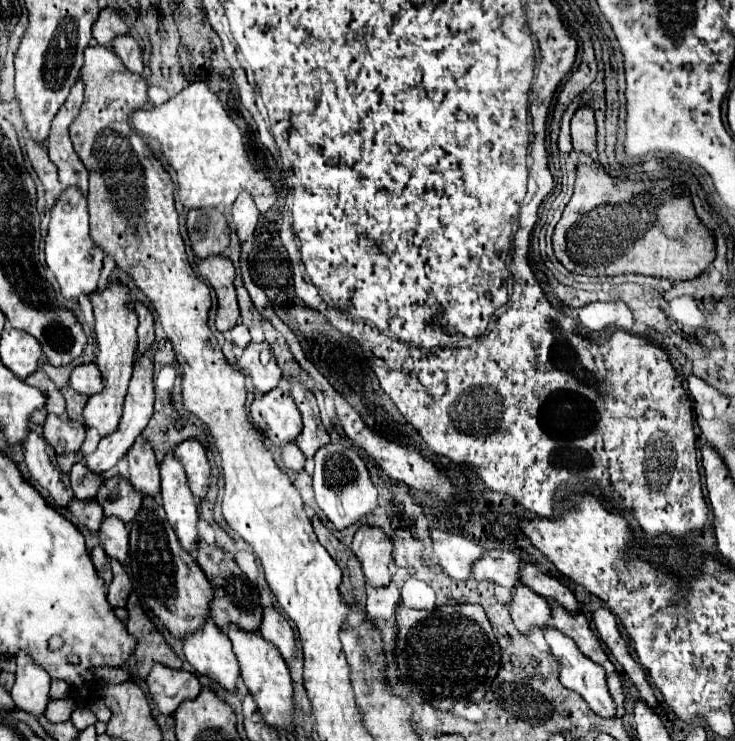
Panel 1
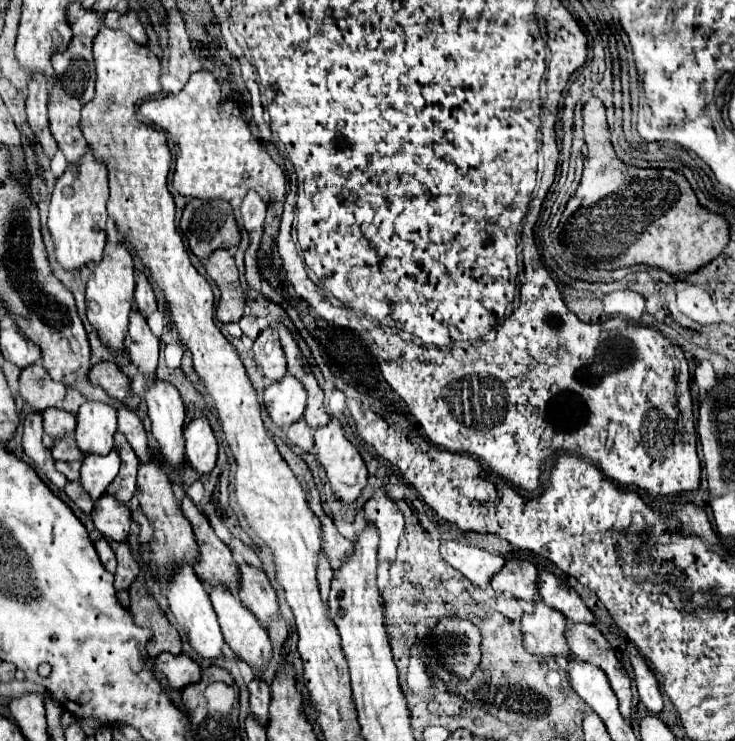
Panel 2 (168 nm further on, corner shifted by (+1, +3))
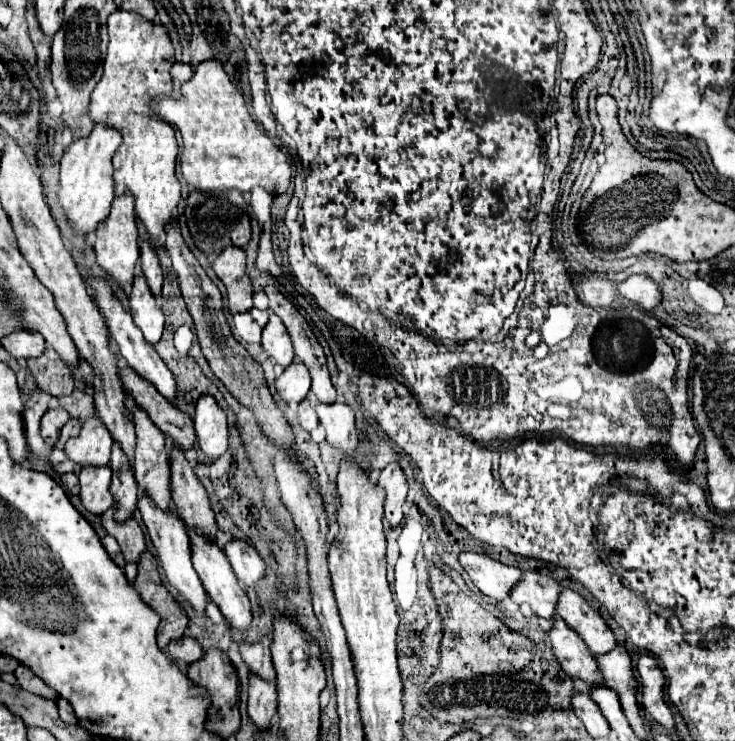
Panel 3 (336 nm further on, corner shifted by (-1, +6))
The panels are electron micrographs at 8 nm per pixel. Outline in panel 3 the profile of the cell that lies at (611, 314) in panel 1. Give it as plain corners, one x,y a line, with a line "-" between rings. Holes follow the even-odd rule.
640,274
640,276
630,276
630,278
626,278
624,282
620,282
620,284
618,284
618,294
620,294
624,300
640,306
640,308
646,310
646,312
652,310
654,306
658,306
660,300
662,300
662,294
660,294
658,284
654,284
654,282
652,282
648,276
644,276
644,274

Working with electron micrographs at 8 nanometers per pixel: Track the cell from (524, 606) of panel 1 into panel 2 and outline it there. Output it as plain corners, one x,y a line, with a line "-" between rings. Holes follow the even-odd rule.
536,601
534,615
524,615
522,619
526,651
540,657
572,659
572,651
564,641
564,629
568,629
564,615
542,601
-
558,633
562,633
562,637
558,637

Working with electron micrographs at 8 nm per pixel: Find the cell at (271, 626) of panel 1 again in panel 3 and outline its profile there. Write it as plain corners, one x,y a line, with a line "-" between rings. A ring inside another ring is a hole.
232,540
224,546
224,552
232,564
232,570
238,578
238,582
244,588
254,588
264,580
266,576
266,562
260,558
260,554
248,546
244,540

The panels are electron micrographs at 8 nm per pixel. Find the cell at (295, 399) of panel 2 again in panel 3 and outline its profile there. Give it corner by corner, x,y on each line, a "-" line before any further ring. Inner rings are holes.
292,362
282,376
276,378
276,392
286,404
302,402
310,392
310,372
306,366
302,366
302,362

